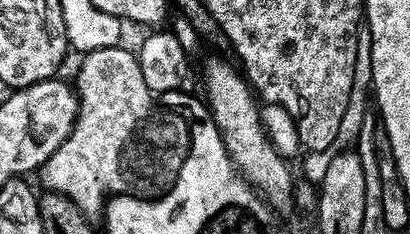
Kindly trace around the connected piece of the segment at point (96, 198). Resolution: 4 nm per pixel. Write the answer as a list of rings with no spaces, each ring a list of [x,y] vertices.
[[[125,46],[87,52],[82,60],[85,61],[75,79],[75,91],[79,97],[77,121],[63,146],[59,146],[59,150],[41,165],[39,177],[48,191],[71,198],[84,216],[96,218],[104,213],[101,199],[105,189],[120,185],[118,148],[121,148],[121,140],[125,140],[125,132],[133,128],[133,120],[144,115],[148,108],[148,86],[143,82],[143,70],[139,70],[136,55],[128,52]]]

